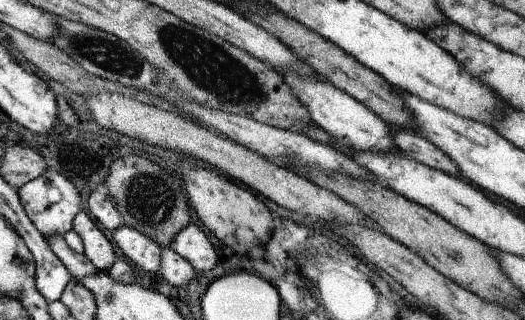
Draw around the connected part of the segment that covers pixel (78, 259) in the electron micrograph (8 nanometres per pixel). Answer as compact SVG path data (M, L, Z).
M46 235L43 238L48 242L56 257L59 257L60 261L64 262L64 265L67 266L68 271L74 278L81 280L86 275L90 276L97 273L97 267L86 257L86 254L72 251L62 235L52 235L52 237Z

